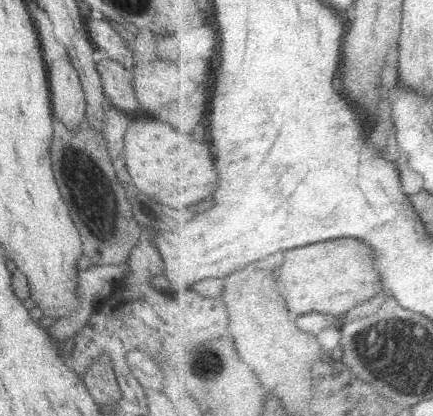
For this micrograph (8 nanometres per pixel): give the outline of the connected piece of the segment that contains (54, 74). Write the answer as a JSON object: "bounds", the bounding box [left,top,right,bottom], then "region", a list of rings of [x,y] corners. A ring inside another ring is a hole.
{"bounds":[48,54,86,131],"region":[[[62,54],[48,68],[52,114],[71,131],[86,125],[86,99],[77,69],[67,54]]]}

